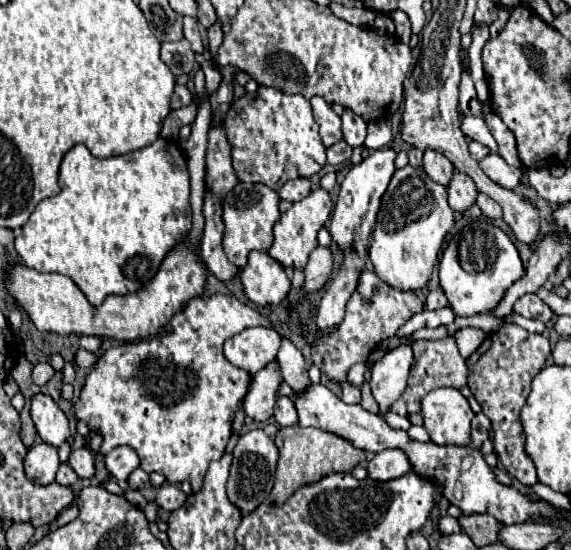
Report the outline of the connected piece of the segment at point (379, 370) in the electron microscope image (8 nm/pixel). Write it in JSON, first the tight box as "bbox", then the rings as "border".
{"bbox":[370,346,412,414],"border":[[[398,346],[394,350],[388,350],[386,356],[378,364],[374,364],[370,386],[372,386],[372,396],[378,402],[380,414],[386,414],[390,410],[390,404],[402,396],[410,364],[412,364],[410,346]]]}

